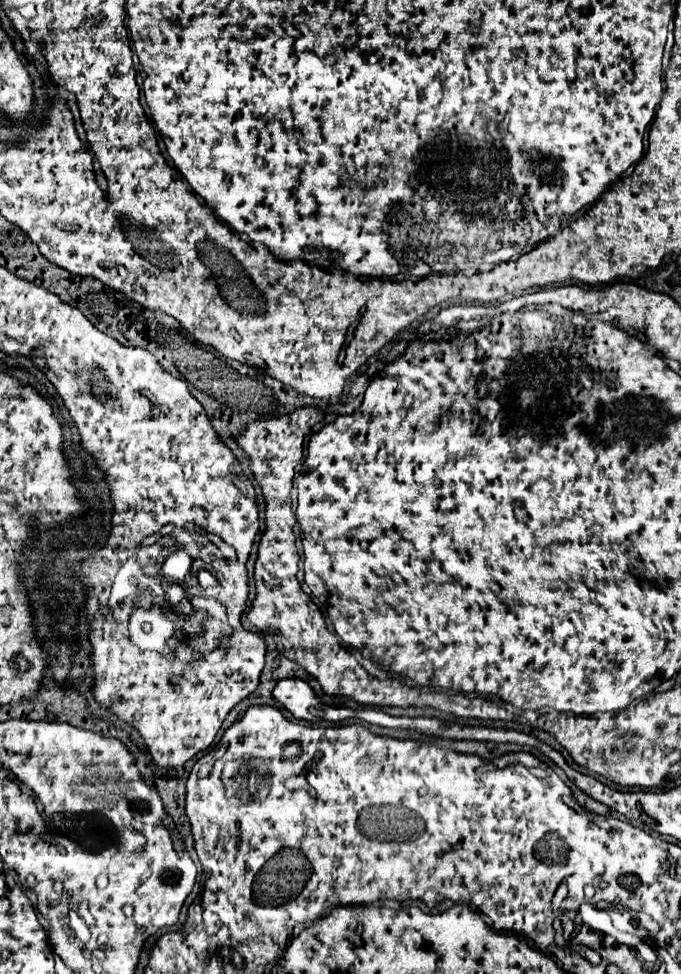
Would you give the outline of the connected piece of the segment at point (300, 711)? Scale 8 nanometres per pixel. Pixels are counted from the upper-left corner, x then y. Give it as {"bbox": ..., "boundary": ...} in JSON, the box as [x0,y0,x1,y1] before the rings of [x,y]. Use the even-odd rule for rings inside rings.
{"bbox":[272,679,324,723],"boundary":[[[282,679],[272,691],[274,699],[280,701],[296,719],[318,723],[324,717],[324,705],[318,703],[312,687],[302,679]]]}

